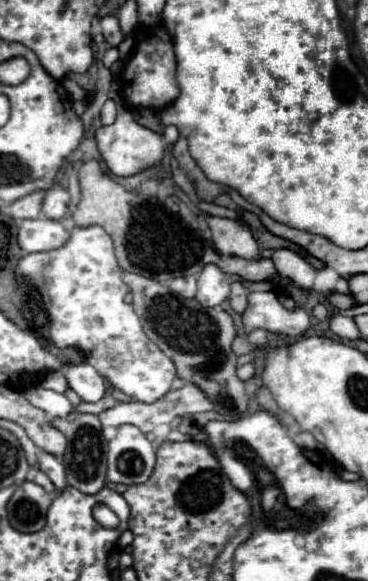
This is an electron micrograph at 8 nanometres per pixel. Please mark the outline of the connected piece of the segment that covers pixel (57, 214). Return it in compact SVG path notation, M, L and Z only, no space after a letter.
M52 186L52 190L46 192L44 204L42 204L42 214L50 220L60 220L68 214L68 204L70 204L70 194L62 186Z

